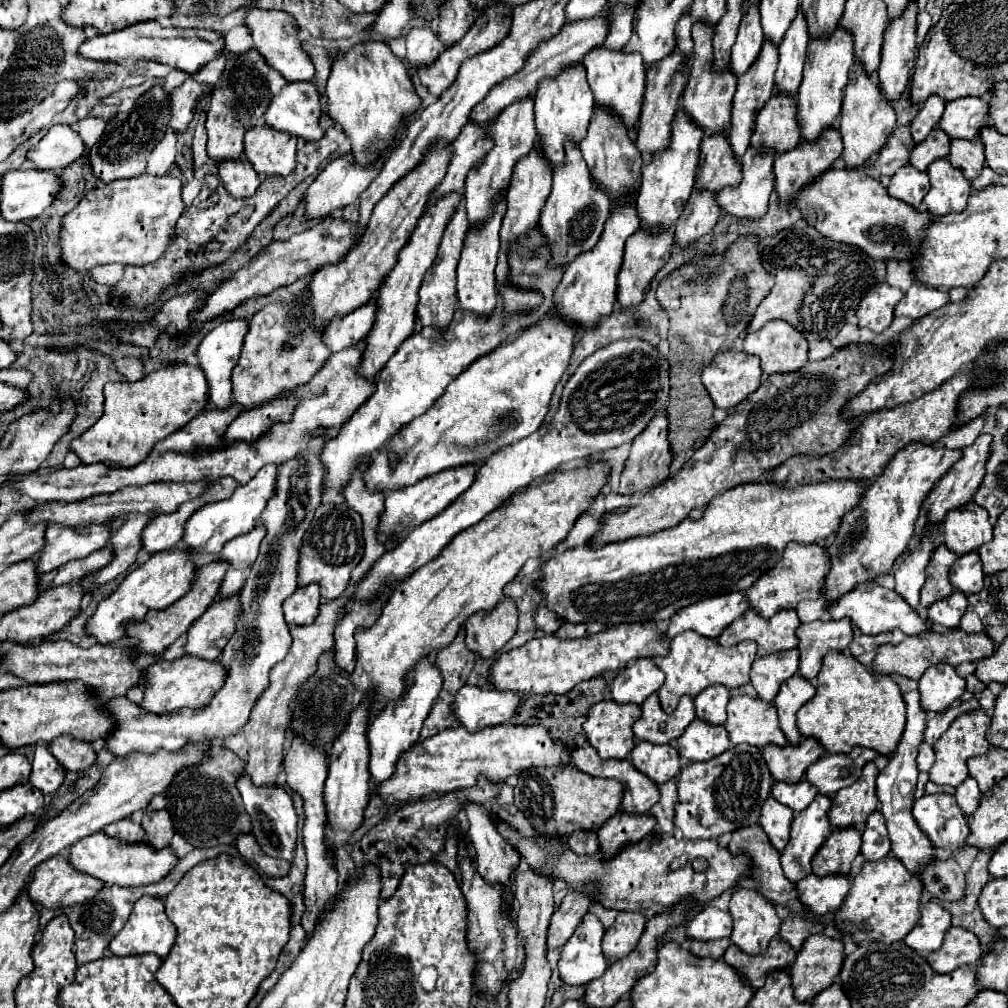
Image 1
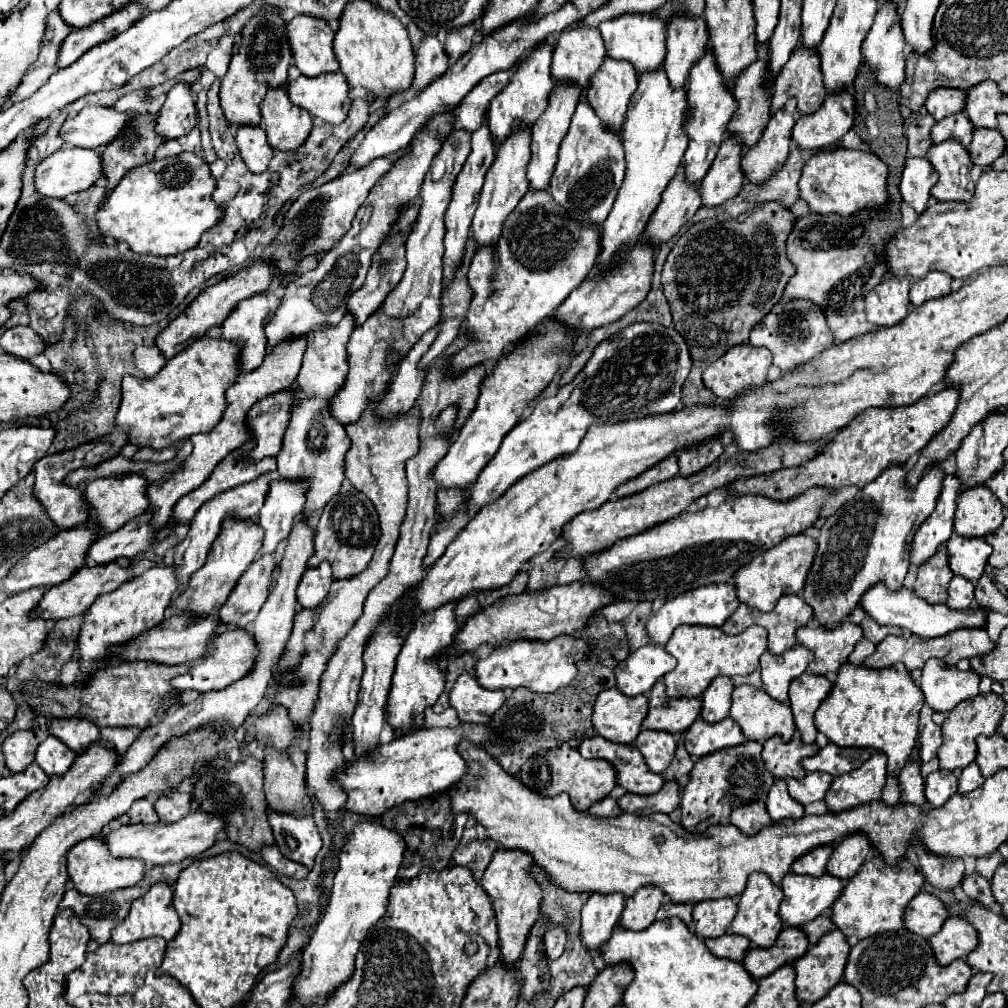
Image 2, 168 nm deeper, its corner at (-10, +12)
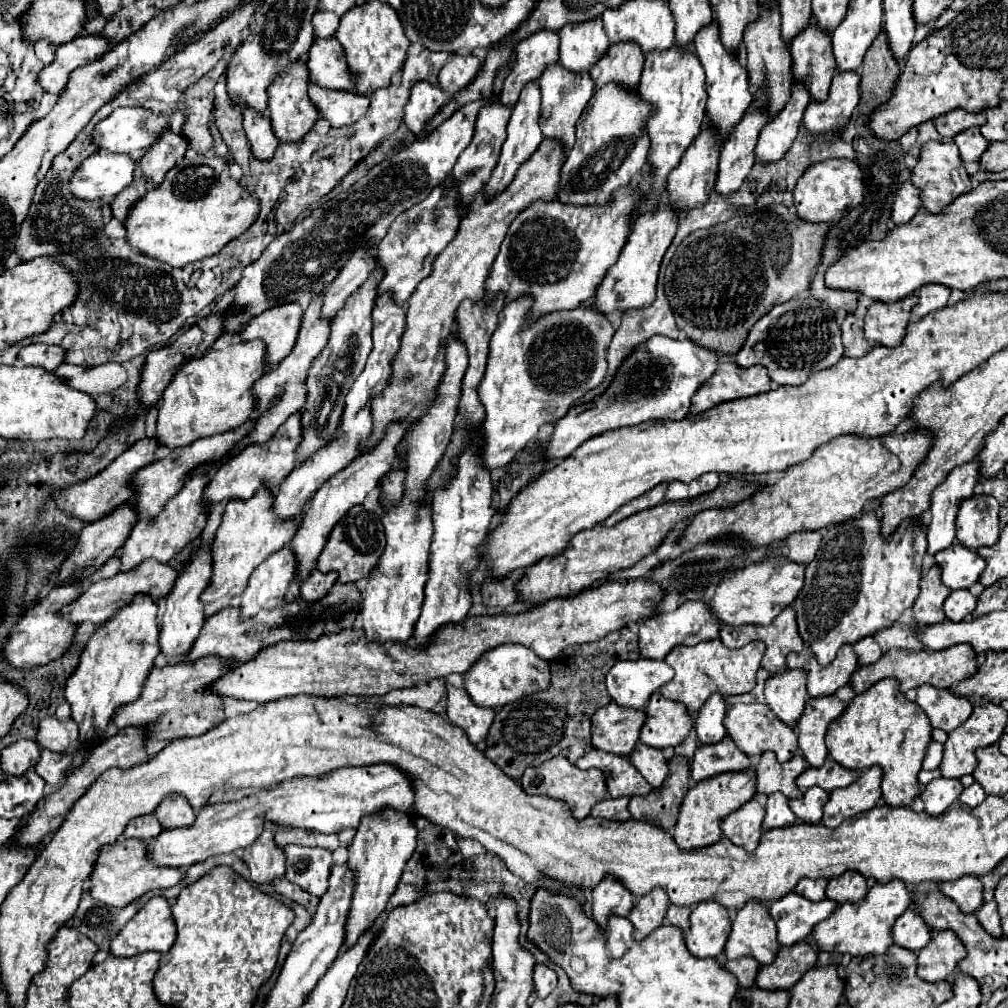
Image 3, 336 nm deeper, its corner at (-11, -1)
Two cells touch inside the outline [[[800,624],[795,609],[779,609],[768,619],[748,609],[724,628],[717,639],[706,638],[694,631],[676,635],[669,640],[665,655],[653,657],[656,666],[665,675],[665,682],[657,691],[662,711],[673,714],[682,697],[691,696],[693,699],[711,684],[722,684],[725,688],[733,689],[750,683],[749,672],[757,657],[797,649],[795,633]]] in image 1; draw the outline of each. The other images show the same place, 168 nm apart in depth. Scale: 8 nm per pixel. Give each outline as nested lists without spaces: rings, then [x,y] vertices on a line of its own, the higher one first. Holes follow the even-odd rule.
[[[779,609],[771,618],[761,618],[756,611],[746,610],[742,616],[724,628],[717,642],[724,647],[752,640],[757,645],[757,657],[765,657],[797,649],[796,628],[801,622],[795,609]]]
[[[694,631],[676,635],[669,640],[665,655],[653,657],[656,666],[665,675],[665,682],[657,691],[662,711],[673,714],[682,697],[691,696],[693,699],[711,684],[722,684],[728,689],[745,686],[750,683],[749,672],[756,658],[757,645],[752,640],[743,640],[740,644],[724,647],[717,639],[706,638]]]

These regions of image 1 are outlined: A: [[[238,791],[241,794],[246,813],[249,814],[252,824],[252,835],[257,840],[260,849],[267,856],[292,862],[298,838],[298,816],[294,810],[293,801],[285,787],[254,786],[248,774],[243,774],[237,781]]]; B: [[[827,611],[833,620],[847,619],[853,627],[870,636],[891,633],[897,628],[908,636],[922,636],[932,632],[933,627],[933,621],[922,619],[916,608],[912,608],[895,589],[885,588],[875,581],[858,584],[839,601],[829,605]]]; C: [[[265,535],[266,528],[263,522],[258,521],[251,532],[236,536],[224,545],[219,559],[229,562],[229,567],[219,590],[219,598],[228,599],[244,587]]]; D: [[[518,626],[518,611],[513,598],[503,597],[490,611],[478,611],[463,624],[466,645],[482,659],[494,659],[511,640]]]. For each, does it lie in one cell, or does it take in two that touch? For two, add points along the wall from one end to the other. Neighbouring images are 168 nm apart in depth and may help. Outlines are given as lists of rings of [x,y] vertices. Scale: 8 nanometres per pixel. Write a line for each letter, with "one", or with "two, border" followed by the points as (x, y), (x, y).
A: one
B: one
C: one
D: one

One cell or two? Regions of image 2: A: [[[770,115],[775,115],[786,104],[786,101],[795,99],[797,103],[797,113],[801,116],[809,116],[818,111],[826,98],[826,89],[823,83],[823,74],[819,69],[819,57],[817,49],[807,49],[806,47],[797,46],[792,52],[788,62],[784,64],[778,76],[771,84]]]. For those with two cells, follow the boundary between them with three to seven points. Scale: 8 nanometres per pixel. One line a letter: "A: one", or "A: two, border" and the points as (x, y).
A: one

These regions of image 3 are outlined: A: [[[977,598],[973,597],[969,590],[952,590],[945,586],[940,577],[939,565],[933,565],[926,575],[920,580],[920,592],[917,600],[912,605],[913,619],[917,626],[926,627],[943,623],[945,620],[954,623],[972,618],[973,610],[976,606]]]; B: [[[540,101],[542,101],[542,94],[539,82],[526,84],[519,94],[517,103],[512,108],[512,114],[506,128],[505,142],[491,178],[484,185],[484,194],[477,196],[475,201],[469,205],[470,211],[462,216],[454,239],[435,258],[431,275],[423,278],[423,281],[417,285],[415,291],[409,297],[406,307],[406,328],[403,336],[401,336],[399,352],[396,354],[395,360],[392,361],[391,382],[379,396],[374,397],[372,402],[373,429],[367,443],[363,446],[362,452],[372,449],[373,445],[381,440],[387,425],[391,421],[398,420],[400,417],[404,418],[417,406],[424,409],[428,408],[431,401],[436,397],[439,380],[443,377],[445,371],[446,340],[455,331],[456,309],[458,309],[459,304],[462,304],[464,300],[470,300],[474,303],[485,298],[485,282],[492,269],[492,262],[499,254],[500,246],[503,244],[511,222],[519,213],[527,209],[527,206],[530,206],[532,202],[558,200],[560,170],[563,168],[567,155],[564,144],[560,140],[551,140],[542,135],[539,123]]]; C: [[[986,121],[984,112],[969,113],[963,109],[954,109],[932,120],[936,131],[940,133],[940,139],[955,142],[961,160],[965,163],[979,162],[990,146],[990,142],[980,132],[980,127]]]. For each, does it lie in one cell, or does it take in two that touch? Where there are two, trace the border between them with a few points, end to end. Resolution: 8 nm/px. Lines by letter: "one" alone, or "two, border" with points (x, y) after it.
A: two, border (951, 589), (943, 603), (946, 619)
B: two, border (544, 138), (518, 167), (513, 179), (501, 192), (491, 199), (485, 199), (481, 196)
C: two, border (979, 128), (977, 126), (966, 128), (957, 133), (952, 140)

